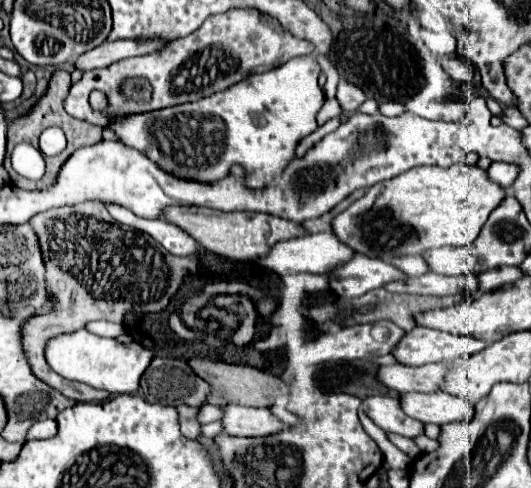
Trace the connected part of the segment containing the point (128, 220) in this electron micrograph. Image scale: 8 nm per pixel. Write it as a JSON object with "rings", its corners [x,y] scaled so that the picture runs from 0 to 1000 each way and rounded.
{"rings":[[[196,418],[203,439],[211,447],[218,447],[226,459],[249,463],[264,475],[282,480],[290,492],[298,492],[320,520],[331,525],[373,525],[377,508],[369,500],[369,492],[362,492],[362,484],[354,475],[347,475],[343,467],[313,455],[313,451],[279,451],[279,447],[264,447],[256,439],[249,439],[241,426],[222,422],[222,418]]]}

